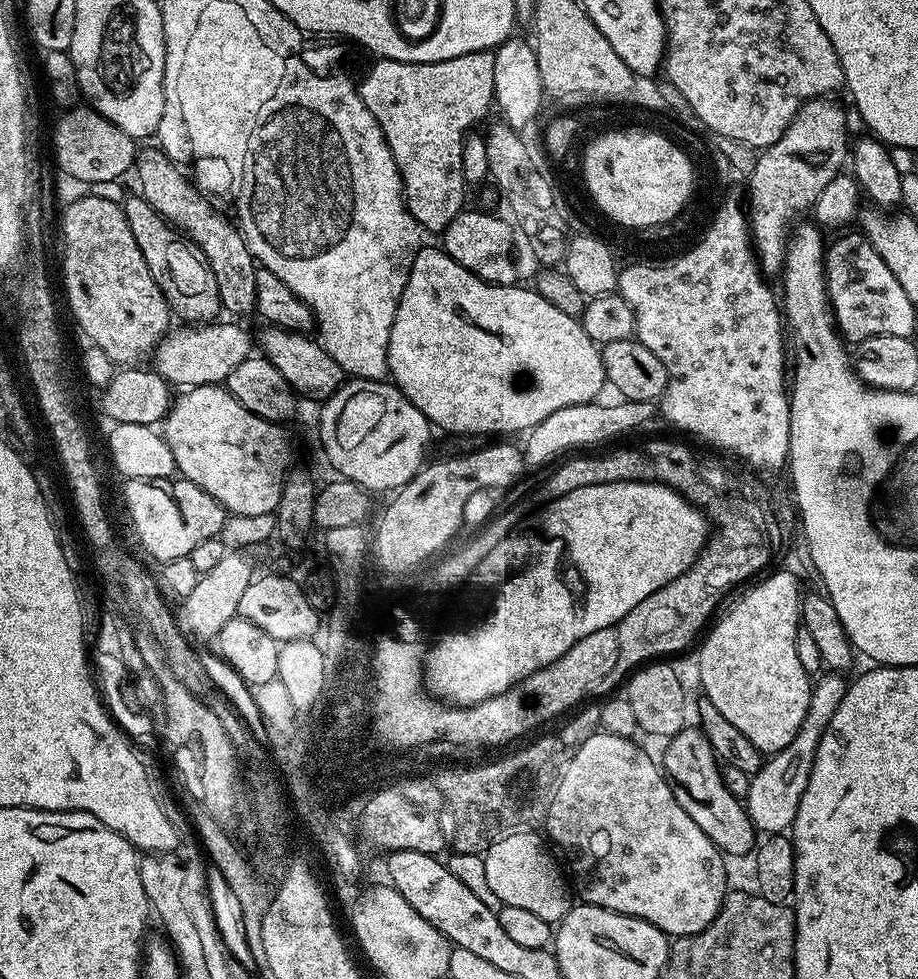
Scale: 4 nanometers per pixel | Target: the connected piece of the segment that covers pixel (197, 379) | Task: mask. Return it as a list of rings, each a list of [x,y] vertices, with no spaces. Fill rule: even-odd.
[[[221,322],[197,323],[195,326],[176,326],[165,335],[164,339],[156,345],[154,349],[154,371],[168,381],[169,385],[184,384],[185,389],[197,388],[203,384],[219,384],[223,385],[228,379],[230,370],[234,370],[234,366],[238,366],[238,362],[242,362],[254,352],[254,340],[248,337],[248,332],[244,328],[239,328],[239,323],[228,322],[232,324],[220,324]]]

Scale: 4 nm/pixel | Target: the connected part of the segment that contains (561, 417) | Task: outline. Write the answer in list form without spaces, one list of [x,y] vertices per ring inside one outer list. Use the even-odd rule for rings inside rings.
[[[621,399],[620,404],[575,404],[566,406],[562,410],[554,410],[546,418],[542,418],[540,424],[536,424],[527,433],[528,441],[522,444],[524,462],[529,469],[540,468],[547,460],[555,456],[563,457],[573,450],[592,450],[595,444],[604,444],[615,436],[624,436],[635,428],[651,422],[658,416],[658,404],[655,400],[626,400]],[[571,448],[576,448],[572,449]],[[563,452],[568,452],[564,453]]]

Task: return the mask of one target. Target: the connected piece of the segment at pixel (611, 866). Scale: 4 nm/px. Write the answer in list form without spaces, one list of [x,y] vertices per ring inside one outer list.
[[[597,730],[578,746],[552,794],[546,821],[547,839],[564,851],[572,867],[575,895],[577,892],[580,895],[577,897],[585,904],[602,906],[650,923],[652,916],[664,920],[664,912],[718,914],[730,891],[728,868],[724,865],[726,857],[710,838],[706,838],[706,834],[702,834],[698,822],[682,810],[661,765],[657,761],[655,764],[651,754],[643,752],[636,743],[635,739]]]

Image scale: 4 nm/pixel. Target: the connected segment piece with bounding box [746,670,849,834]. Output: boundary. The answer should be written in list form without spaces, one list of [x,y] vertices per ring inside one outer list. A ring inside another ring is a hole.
[[[828,670],[820,678],[820,681],[817,679],[813,683],[810,706],[806,710],[806,718],[800,733],[792,739],[790,746],[786,746],[781,752],[769,755],[749,782],[746,811],[752,825],[761,833],[784,834],[791,829],[794,818],[798,814],[798,802],[802,802],[806,782],[812,773],[818,742],[822,742],[822,734],[826,726],[830,726],[830,718],[834,718],[834,710],[842,706],[842,698],[846,698],[848,693],[849,681],[841,673]]]

